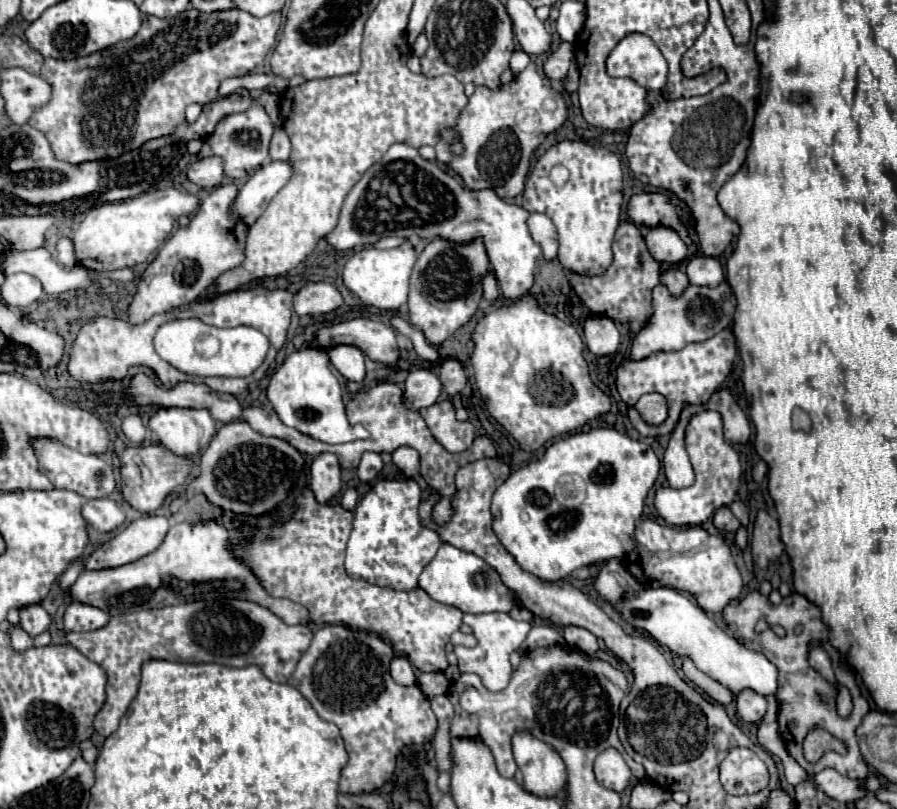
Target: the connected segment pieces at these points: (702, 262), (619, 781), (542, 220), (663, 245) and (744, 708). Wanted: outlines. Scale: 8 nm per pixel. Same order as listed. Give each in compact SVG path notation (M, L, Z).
M711 256L693 258L687 264L687 276L689 276L691 284L709 286L709 288L713 288L713 286L717 286L725 280L725 274L723 274L723 268L721 268L719 260L711 258Z
M615 748L603 750L595 760L595 778L605 788L611 788L615 792L623 792L629 784L631 770L623 756Z
M533 212L533 214L529 216L527 224L529 224L529 230L531 230L533 240L535 240L535 242L541 246L541 250L543 250L543 258L545 258L545 260L557 258L557 232L555 232L553 222L551 222L547 216Z
M657 226L645 234L645 244L657 262L677 264L687 258L687 246L673 228Z
M745 688L737 694L735 698L737 702L737 714L745 720L745 722L753 722L757 724L763 714L765 714L765 708L767 708L767 702L763 696L759 696L757 692L753 692L751 688Z

